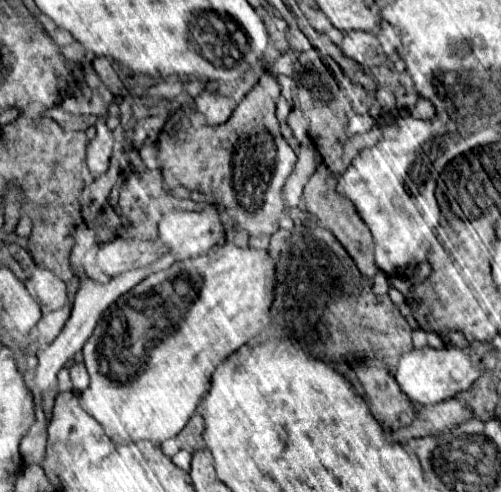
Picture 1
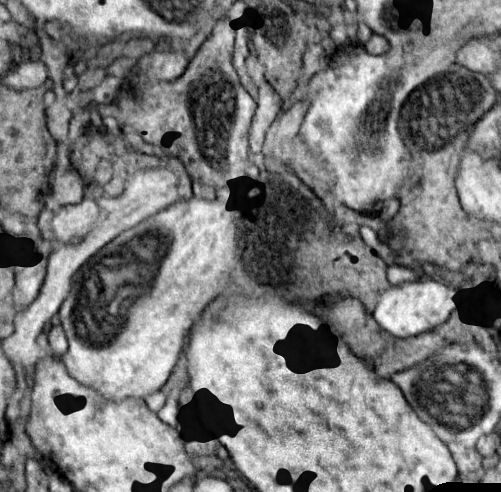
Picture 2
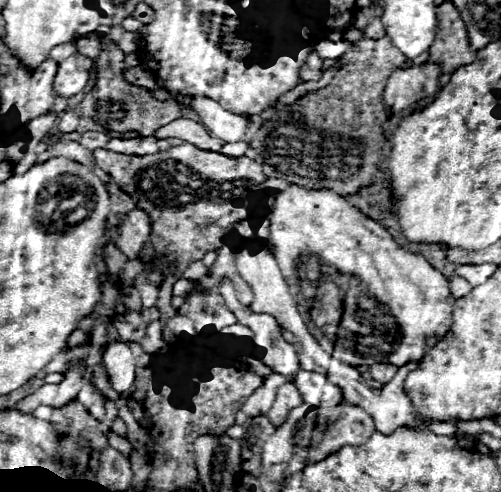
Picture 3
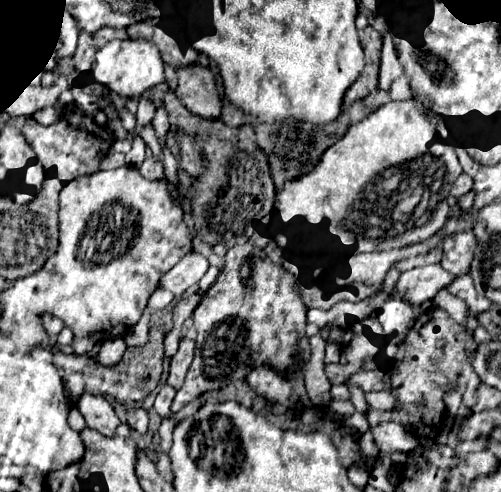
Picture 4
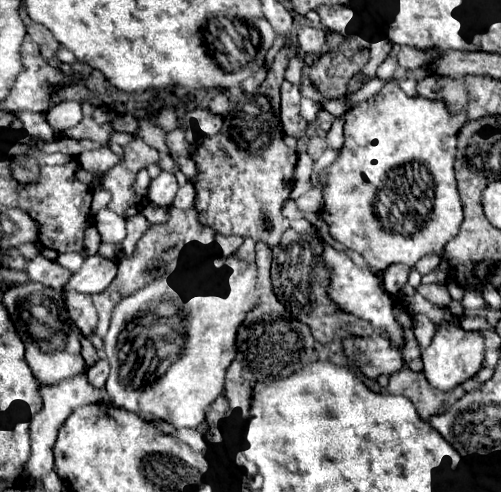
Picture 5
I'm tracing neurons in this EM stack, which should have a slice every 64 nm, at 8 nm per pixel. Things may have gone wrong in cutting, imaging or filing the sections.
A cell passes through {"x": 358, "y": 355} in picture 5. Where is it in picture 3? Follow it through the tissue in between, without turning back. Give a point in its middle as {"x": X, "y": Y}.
{"x": 407, "y": 85}

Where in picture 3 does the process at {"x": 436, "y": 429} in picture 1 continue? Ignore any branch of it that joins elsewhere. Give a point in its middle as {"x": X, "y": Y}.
{"x": 451, "y": 48}

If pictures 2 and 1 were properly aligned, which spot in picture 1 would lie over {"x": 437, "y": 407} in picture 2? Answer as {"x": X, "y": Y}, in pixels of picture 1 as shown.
{"x": 451, "y": 475}

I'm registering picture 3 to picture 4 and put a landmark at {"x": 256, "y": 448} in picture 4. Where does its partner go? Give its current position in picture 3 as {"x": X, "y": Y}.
{"x": 75, "y": 240}

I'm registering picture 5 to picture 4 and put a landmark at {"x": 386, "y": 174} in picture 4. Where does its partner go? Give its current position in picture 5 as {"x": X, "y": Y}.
{"x": 175, "y": 356}

